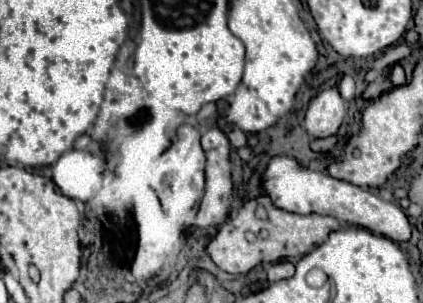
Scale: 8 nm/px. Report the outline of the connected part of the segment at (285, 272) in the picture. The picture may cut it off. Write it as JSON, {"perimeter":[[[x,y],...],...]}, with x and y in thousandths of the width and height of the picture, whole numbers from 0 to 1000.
{"perimeter":[[[669,861],[669,868],[650,868],[636,881],[631,894],[631,927],[645,934],[645,927],[664,927],[664,921],[683,921],[688,908],[697,901],[697,875],[683,868],[683,861]]]}

